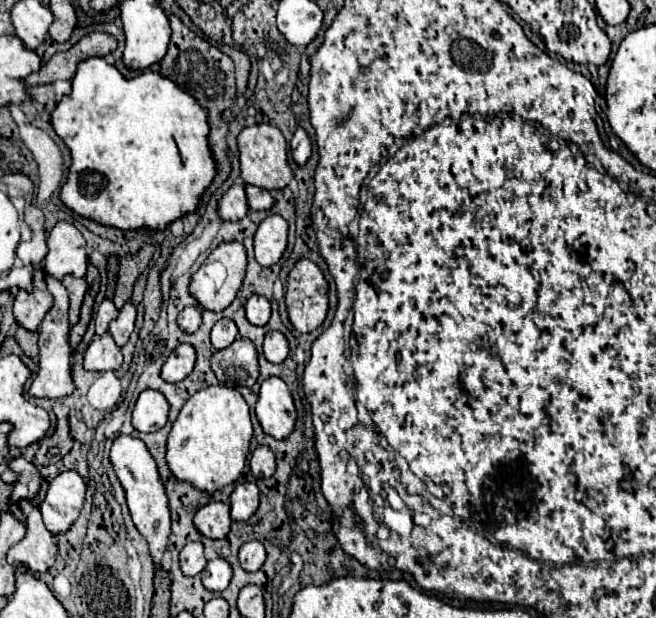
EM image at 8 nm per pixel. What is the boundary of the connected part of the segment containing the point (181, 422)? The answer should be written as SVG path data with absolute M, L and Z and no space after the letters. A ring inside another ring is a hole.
M214 385L196 391L186 401L168 435L164 459L174 479L190 483L198 491L210 493L236 483L246 465L250 439L250 411L242 395L236 389Z

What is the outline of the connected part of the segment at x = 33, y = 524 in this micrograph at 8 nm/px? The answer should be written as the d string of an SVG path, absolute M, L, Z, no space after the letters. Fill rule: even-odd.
M20 501L18 507L26 515L26 537L8 551L8 563L24 565L34 573L44 573L56 559L56 537L44 527L38 507L30 501Z

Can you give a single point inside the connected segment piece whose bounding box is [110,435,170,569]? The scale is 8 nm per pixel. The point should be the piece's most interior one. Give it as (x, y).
(148, 504)

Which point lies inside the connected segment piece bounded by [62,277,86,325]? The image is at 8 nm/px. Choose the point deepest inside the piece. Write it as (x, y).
(76, 288)

